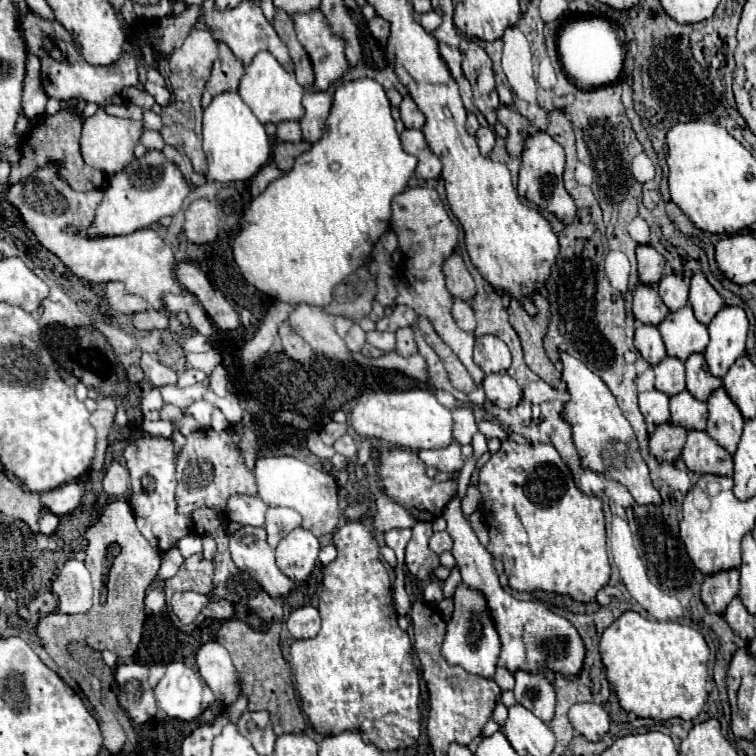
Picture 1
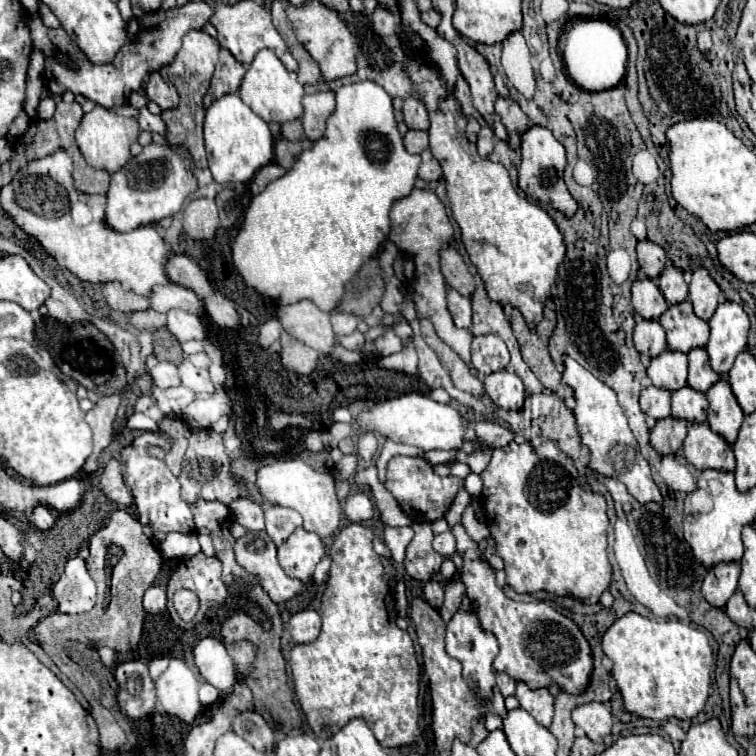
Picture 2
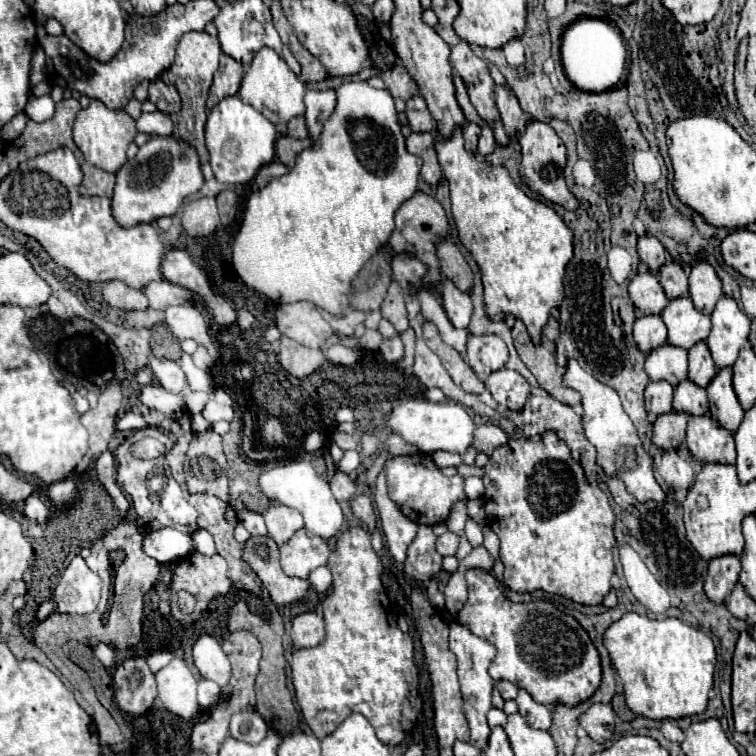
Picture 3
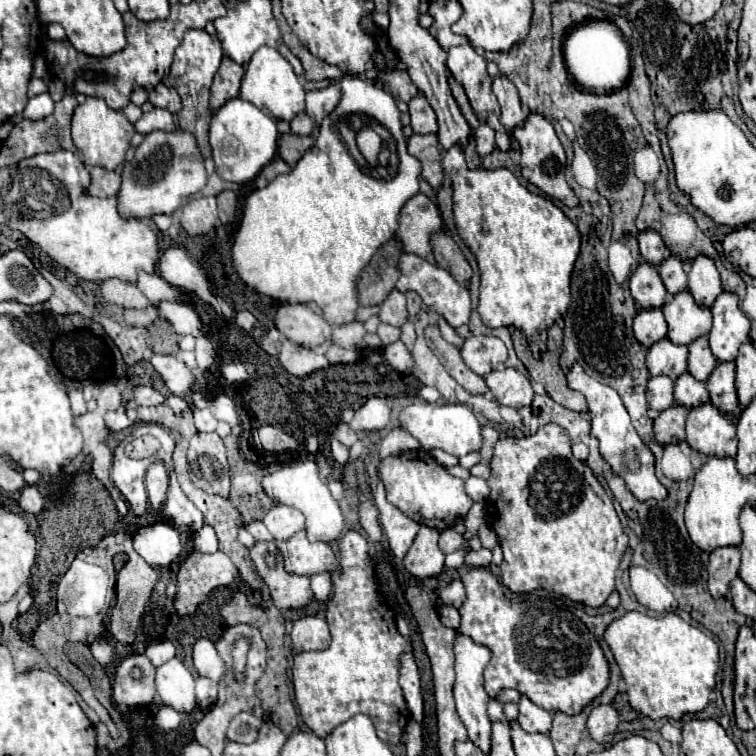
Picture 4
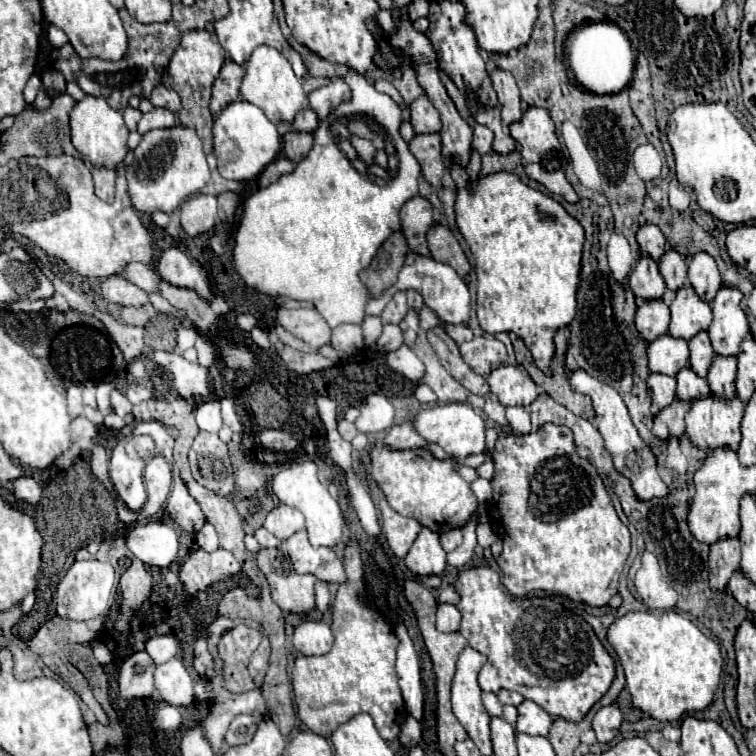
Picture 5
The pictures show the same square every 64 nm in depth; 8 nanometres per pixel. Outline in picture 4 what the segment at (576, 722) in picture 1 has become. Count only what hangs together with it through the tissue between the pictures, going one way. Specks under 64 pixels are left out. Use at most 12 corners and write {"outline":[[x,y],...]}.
{"outline":[[596,706],[586,728],[596,742],[612,742],[618,728],[614,706]]}

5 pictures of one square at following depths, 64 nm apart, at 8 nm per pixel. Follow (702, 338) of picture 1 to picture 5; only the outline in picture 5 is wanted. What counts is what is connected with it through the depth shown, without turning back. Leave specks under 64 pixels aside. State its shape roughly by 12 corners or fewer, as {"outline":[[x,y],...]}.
{"outline":[[690,284],[670,304],[672,338],[706,332],[712,308]]}

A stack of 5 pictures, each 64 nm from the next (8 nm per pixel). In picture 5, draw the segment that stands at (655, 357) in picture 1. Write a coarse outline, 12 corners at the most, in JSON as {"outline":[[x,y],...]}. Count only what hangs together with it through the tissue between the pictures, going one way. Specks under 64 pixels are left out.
{"outline":[[664,300],[638,306],[636,330],[648,344],[668,332]]}

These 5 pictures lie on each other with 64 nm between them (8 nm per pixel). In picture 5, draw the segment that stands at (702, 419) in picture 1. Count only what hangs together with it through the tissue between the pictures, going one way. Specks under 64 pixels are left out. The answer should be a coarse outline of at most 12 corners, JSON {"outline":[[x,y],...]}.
{"outline":[[692,368],[676,374],[676,398],[692,402],[710,394],[706,378]]}

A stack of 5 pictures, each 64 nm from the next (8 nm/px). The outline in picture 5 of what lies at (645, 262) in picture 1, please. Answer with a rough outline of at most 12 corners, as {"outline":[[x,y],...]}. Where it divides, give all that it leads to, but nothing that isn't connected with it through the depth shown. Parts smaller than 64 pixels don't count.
{"outline":[[640,226],[636,240],[652,260],[666,252],[666,240],[658,226]]}

